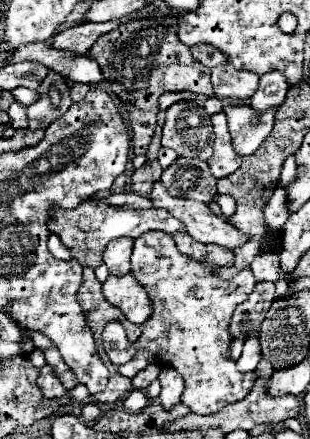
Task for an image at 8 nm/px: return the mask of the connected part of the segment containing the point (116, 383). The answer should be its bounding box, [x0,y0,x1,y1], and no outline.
[92,370,132,404]

